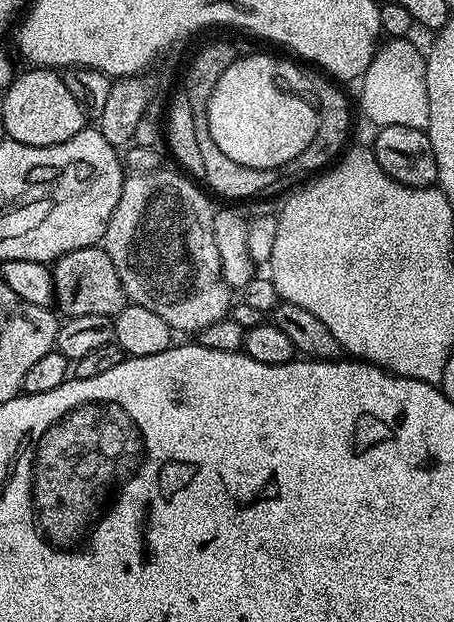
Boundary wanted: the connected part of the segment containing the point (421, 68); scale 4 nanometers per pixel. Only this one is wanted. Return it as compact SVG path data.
M394 37L383 42L361 77L362 111L375 128L388 125L408 125L421 131L429 128L426 61L423 52L418 52L410 41L406 37Z

